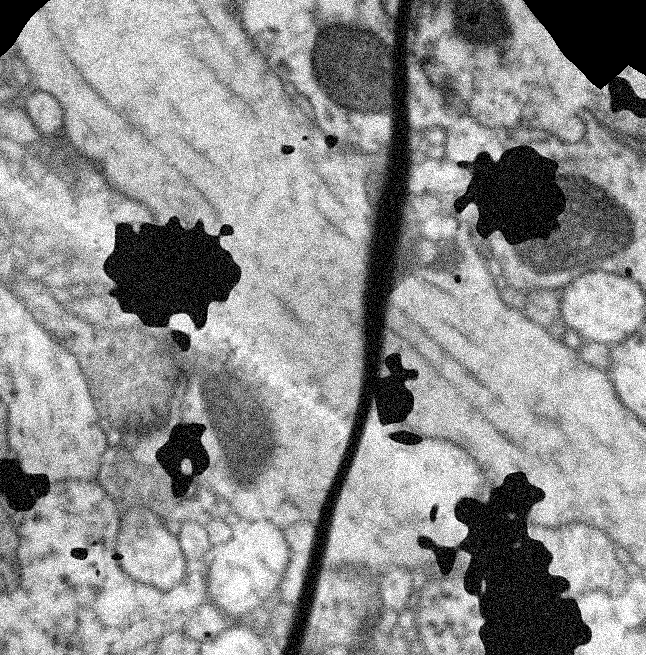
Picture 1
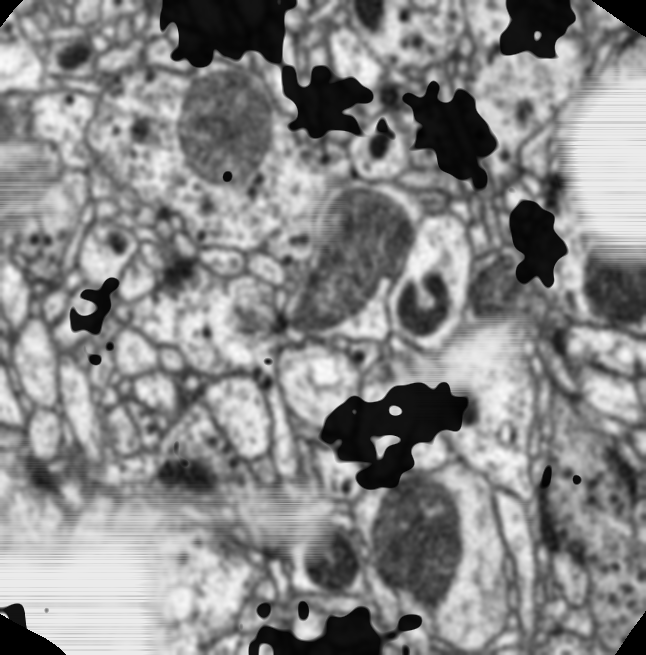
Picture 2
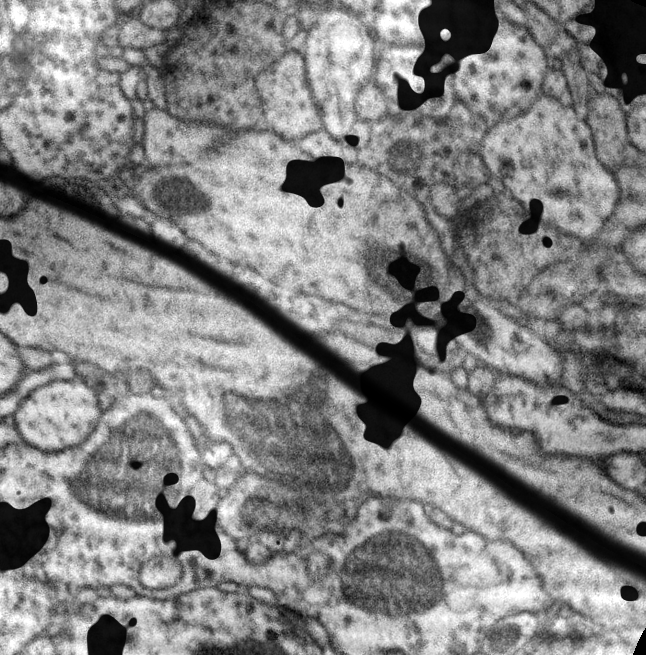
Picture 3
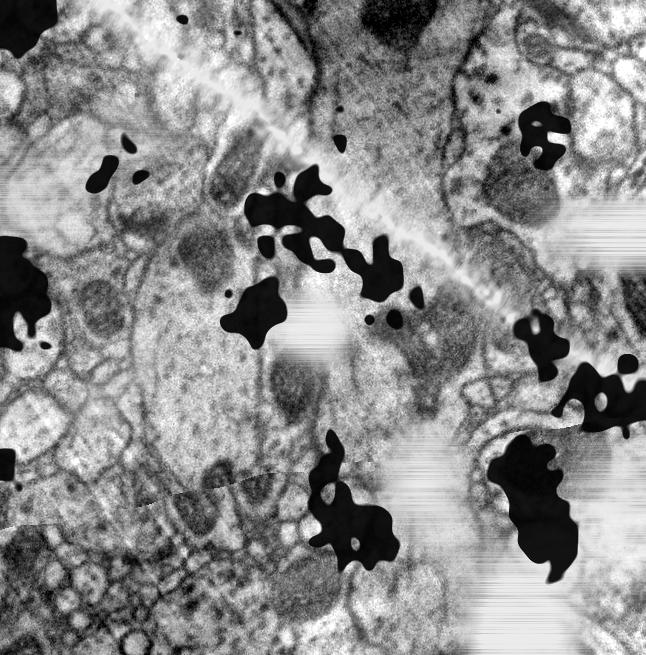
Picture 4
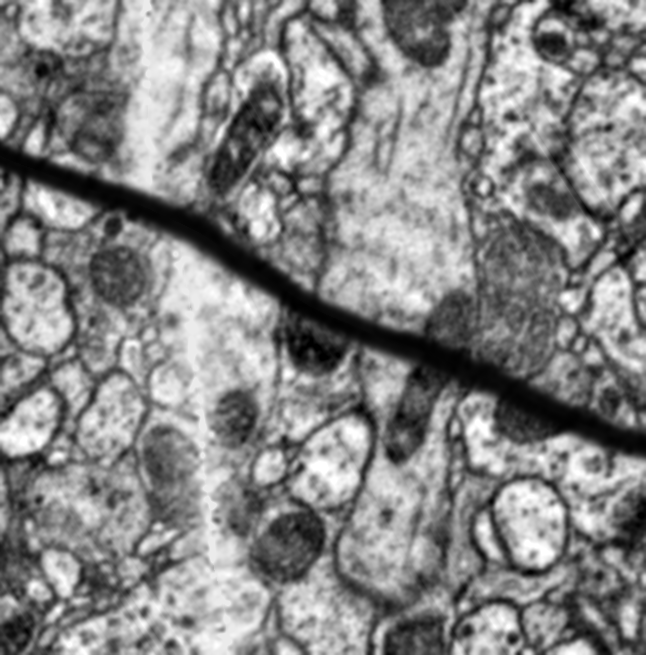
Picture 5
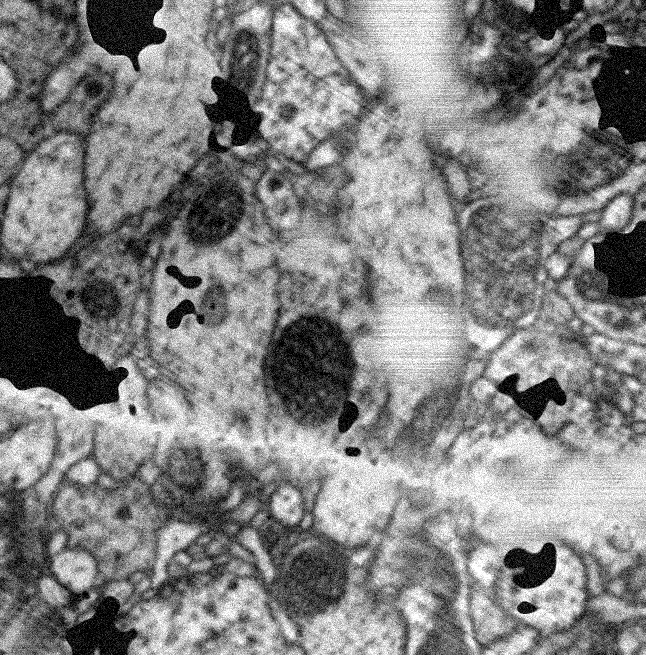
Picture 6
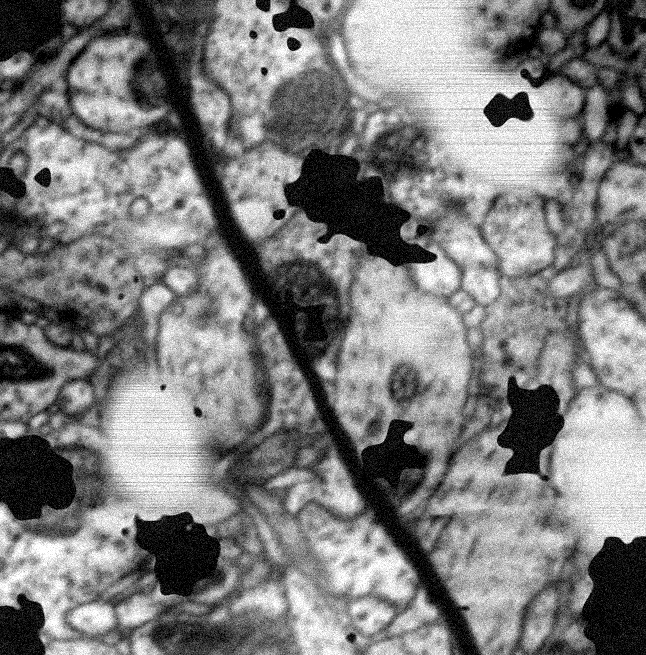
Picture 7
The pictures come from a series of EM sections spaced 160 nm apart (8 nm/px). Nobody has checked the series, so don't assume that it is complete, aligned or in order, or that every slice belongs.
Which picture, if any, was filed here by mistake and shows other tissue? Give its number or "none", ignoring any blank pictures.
2

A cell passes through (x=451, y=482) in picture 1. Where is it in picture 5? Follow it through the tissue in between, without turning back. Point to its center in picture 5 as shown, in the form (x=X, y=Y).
(x=327, y=473)

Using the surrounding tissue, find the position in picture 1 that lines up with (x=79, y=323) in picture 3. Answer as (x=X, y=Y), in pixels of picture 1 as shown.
(x=551, y=383)

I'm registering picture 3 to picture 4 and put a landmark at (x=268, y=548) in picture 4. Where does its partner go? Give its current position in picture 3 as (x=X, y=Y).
(x=137, y=195)

